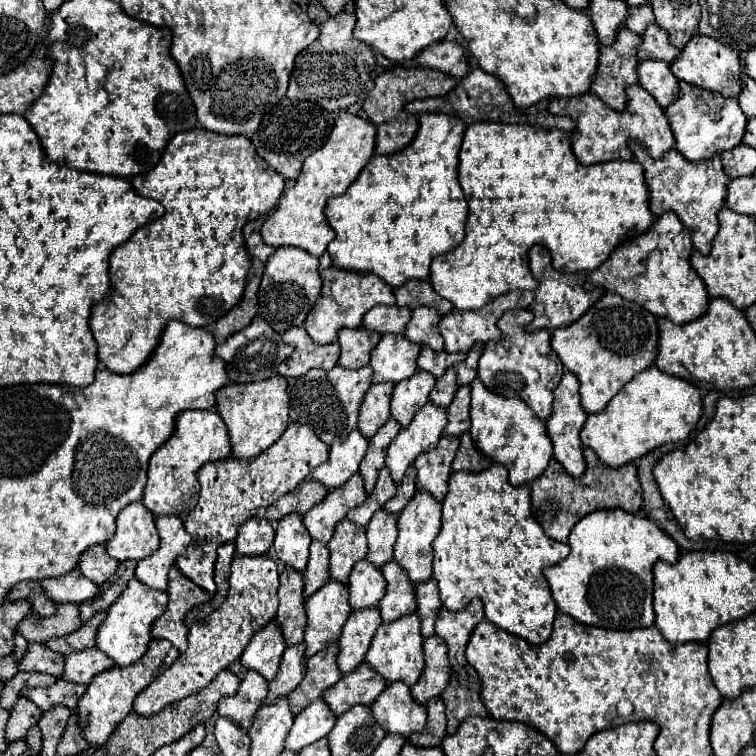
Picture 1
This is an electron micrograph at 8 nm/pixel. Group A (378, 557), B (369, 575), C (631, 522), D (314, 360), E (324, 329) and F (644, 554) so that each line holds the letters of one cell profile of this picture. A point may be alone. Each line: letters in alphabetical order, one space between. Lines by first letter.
A
B
C F
D
E

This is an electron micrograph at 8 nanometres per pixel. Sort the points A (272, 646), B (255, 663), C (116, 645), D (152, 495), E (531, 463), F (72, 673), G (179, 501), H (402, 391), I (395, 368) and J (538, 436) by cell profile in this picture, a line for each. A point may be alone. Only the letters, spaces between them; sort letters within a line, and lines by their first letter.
A B
C
D G
E J
F
H
I

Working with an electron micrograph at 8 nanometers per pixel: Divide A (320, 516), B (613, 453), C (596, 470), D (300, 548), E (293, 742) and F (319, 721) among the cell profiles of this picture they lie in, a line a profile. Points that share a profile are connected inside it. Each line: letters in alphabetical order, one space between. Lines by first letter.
A
B
C
D
E F

